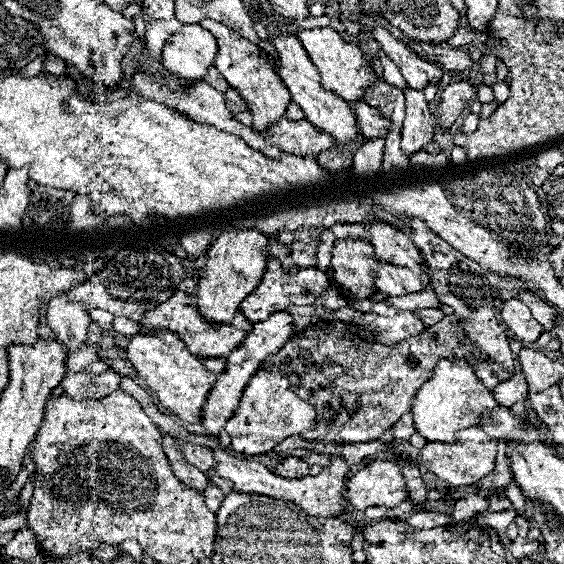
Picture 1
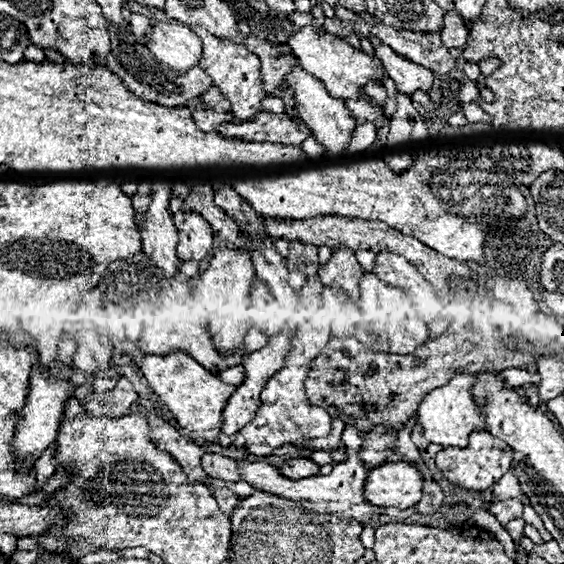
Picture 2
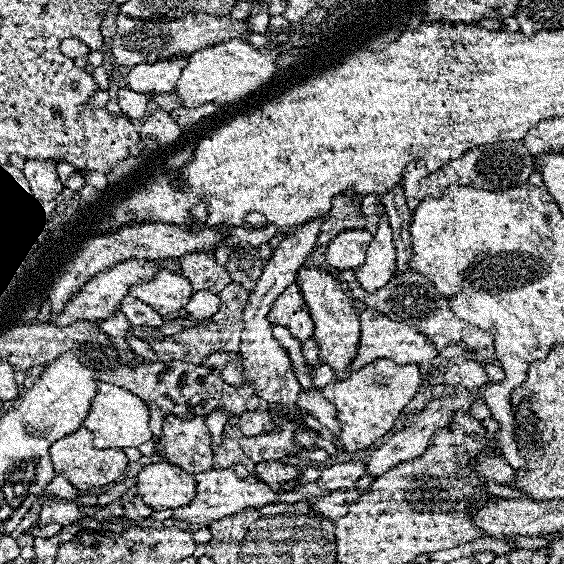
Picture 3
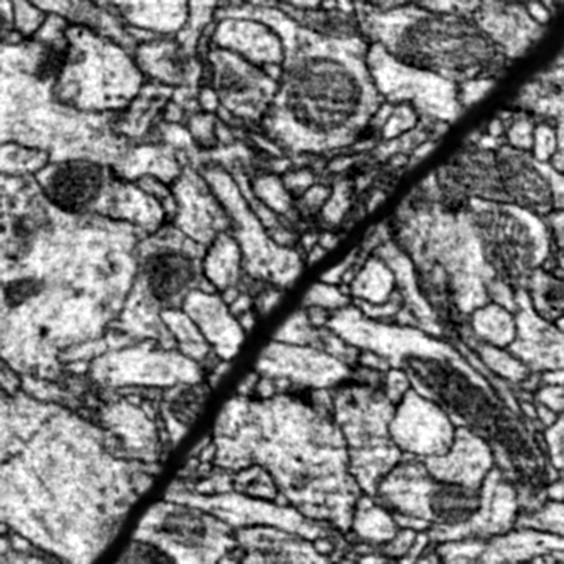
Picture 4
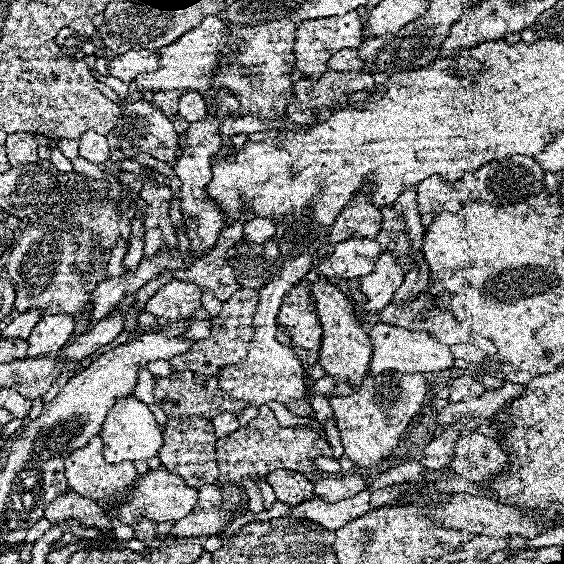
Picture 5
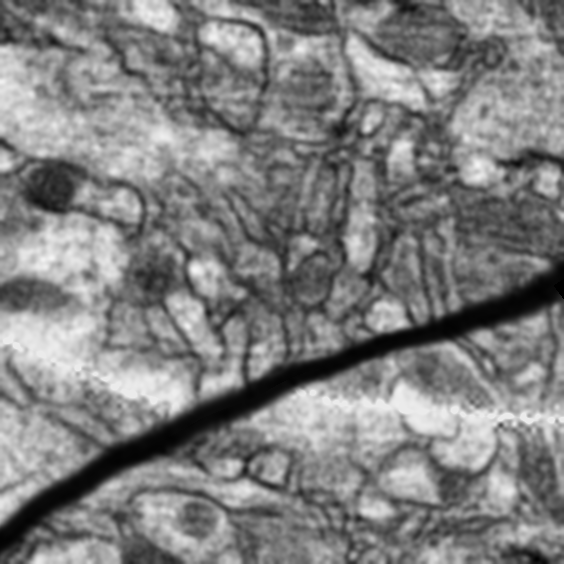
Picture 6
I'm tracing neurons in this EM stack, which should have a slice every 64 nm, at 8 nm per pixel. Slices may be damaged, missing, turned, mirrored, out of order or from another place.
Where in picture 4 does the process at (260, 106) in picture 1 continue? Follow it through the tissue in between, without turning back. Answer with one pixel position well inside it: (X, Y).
(257, 43)

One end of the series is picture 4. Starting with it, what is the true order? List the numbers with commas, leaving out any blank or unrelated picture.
4, 6, 5, 3, 2, 1

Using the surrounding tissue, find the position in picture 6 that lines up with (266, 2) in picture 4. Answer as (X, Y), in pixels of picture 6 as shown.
(252, 1)

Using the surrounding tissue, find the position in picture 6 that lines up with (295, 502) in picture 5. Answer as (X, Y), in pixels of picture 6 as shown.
(267, 480)

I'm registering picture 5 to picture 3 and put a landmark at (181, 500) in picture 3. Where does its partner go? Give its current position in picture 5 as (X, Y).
(188, 509)

